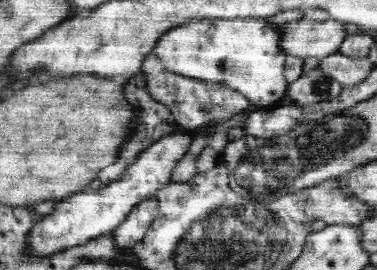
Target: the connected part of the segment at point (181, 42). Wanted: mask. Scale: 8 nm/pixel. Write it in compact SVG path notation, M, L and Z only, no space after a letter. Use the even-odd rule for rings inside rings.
M250 17L233 18L232 20L192 20L178 25L176 28L167 30L153 47L153 54L162 61L163 68L169 72L200 81L227 84L236 92L244 95L251 109L271 108L278 105L279 101L286 96L289 83L285 78L284 62L287 54L281 52L277 46L279 36L275 26L268 19Z

